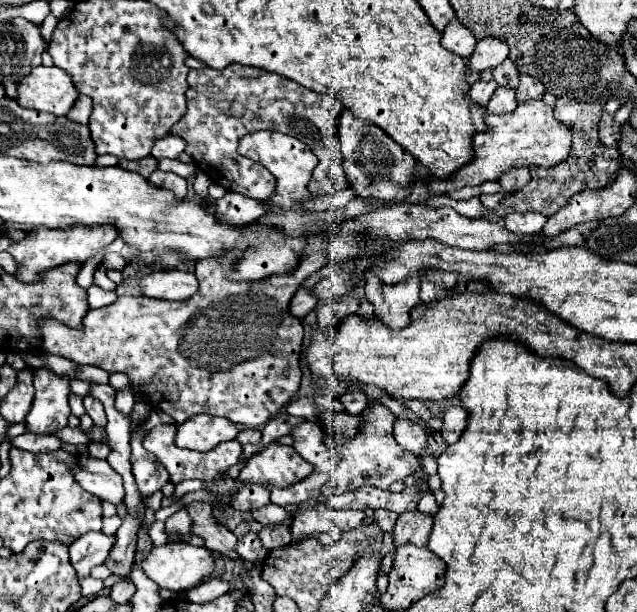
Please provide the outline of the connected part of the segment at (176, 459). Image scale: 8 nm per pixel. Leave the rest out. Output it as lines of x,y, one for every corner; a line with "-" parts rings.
161,424
161,426
153,428
153,430
147,434
145,442
143,442
145,448
147,448
149,452
153,452
159,462
163,462
163,466
167,468
167,472
169,472
173,484
179,484
179,482
183,482
183,480
187,480
187,478
199,478
199,480
205,480
205,482
211,486
213,492
225,492
225,490
229,490
229,488
241,486
237,480
221,478
221,474
223,474
229,466
234,466
242,454
243,447
237,440
223,442
223,444
219,444
219,446
217,446
215,450
211,450
211,452
193,452
193,450
183,450
183,448
177,448
177,446
175,446
175,430
177,430
175,426
165,426
165,424

